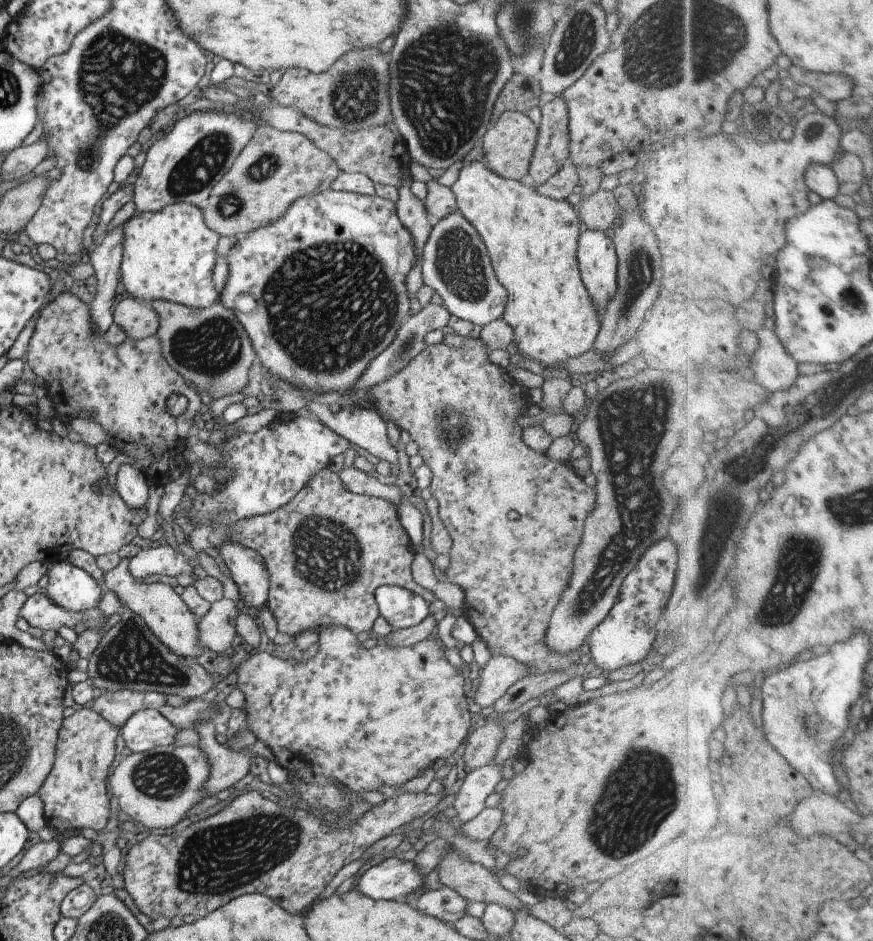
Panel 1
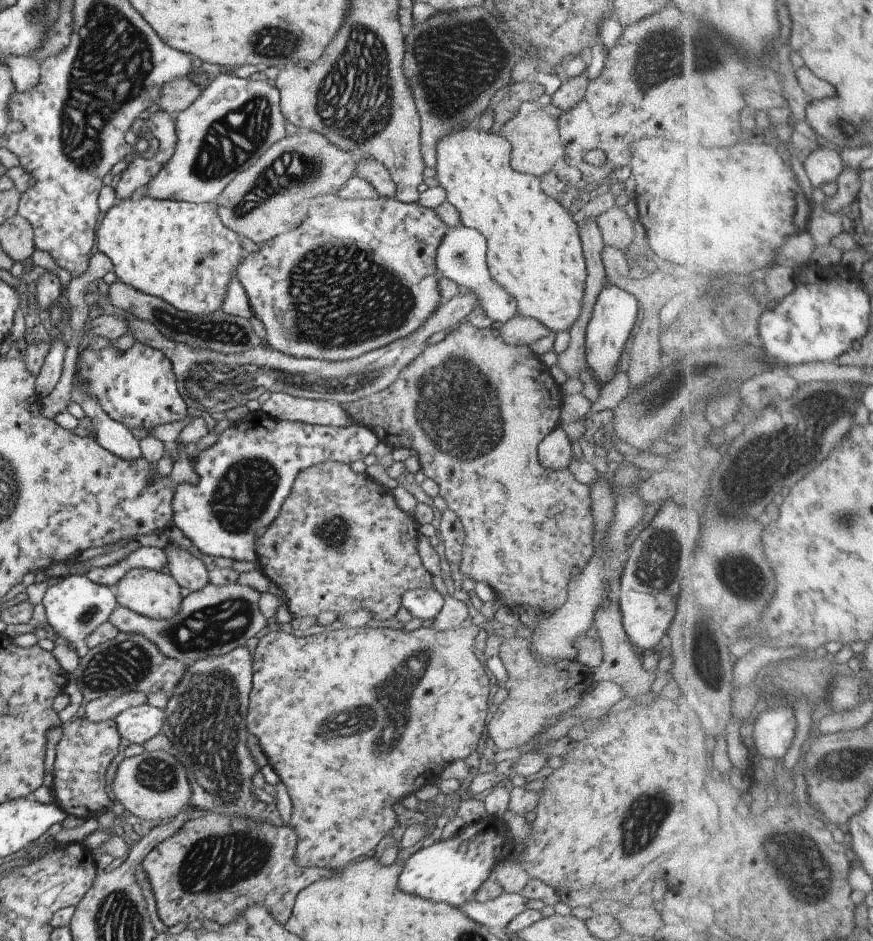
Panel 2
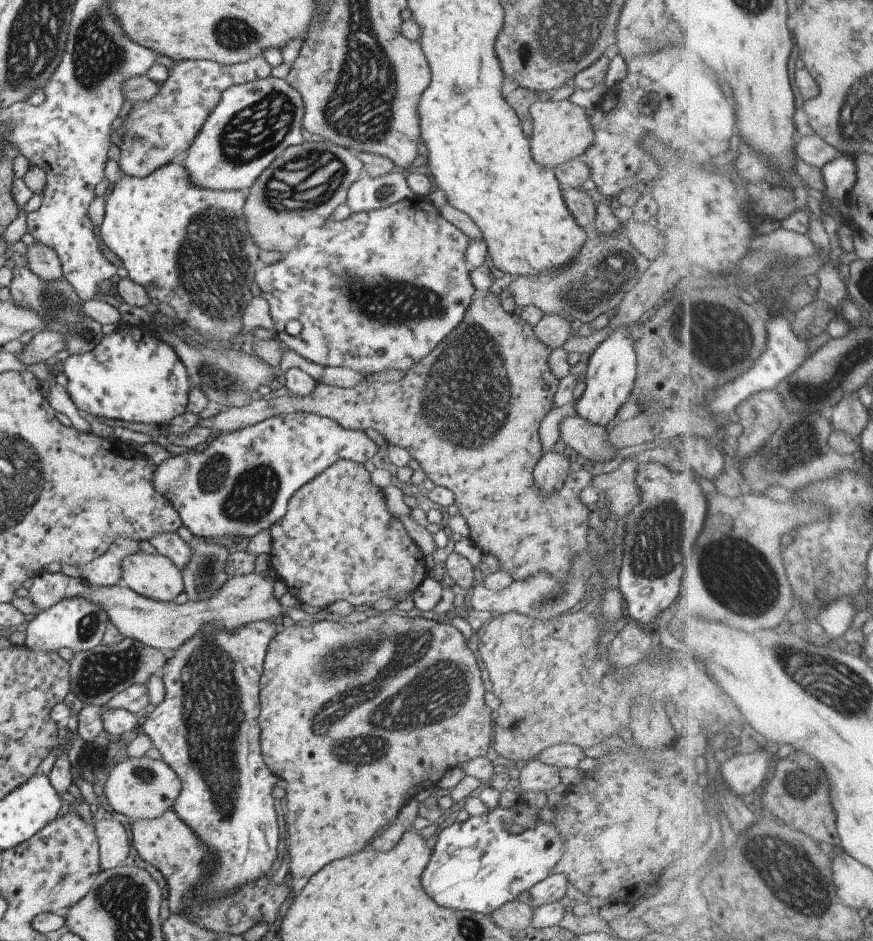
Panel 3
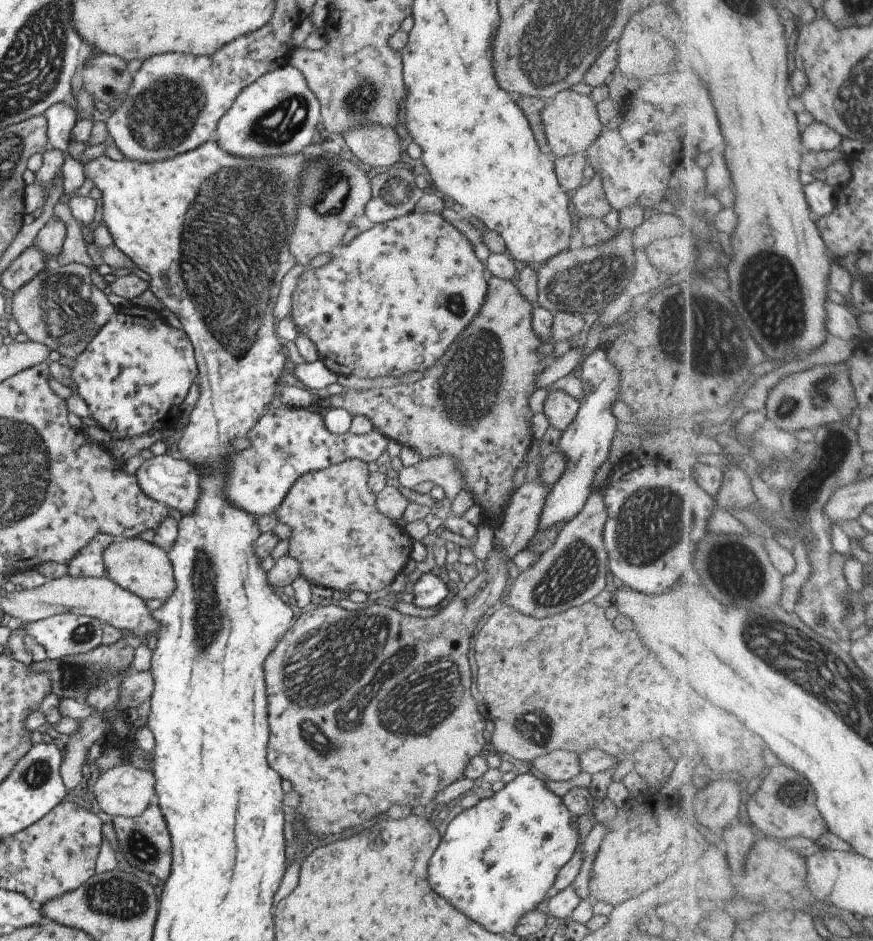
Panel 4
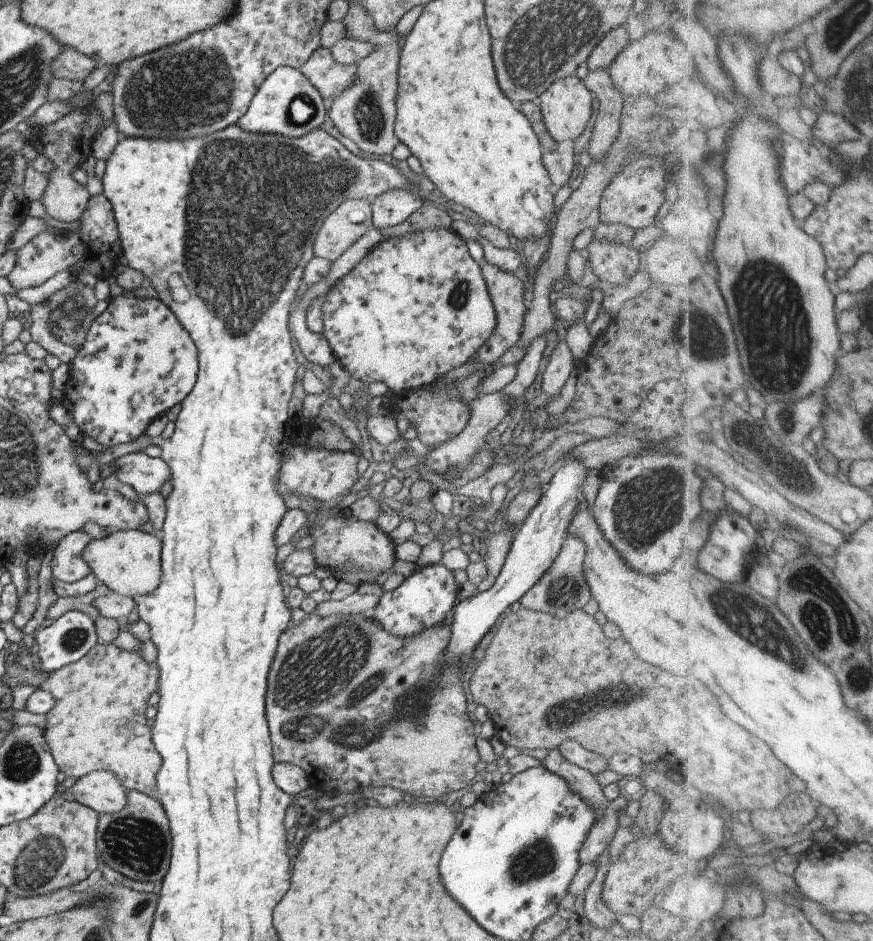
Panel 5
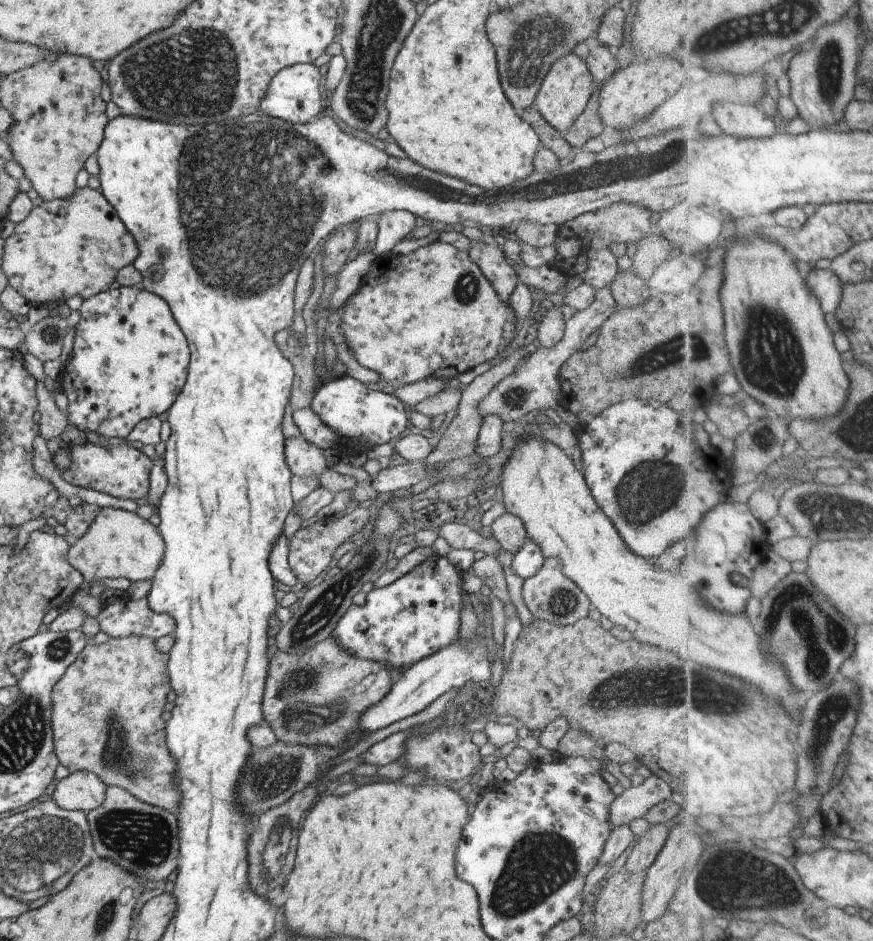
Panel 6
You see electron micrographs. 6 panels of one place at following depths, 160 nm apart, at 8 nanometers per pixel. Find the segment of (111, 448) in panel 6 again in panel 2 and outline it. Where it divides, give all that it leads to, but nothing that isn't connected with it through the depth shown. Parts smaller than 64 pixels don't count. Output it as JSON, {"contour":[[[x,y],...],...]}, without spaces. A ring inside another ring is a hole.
{"contour":[[[261,410],[255,414],[257,416],[238,420],[223,430],[214,444],[197,454],[195,464],[190,464],[199,478],[197,484],[173,485],[171,526],[177,527],[191,545],[200,551],[200,555],[257,564],[254,541],[265,526],[277,517],[283,500],[291,491],[295,476],[326,461],[348,465],[355,460],[362,460],[379,441],[371,430],[360,425],[333,428],[305,422],[271,420]]]}

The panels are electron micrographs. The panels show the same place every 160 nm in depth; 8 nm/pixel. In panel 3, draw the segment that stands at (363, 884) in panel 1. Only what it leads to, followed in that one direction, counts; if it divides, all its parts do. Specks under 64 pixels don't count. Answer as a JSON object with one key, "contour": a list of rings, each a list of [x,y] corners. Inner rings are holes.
{"contour":[[[519,801],[514,807],[496,807],[465,822],[450,822],[437,834],[429,861],[421,872],[423,890],[439,906],[489,916],[516,900],[521,892],[553,874],[551,870],[563,852],[563,840],[555,826],[539,820],[537,812]],[[509,824],[522,825],[523,830],[513,834],[508,831]]]}

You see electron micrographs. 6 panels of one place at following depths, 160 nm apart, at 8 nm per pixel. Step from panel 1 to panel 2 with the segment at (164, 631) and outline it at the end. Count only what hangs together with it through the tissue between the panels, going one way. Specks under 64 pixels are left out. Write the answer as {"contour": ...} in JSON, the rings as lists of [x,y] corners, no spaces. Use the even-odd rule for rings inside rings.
{"contour":[[[131,570],[111,589],[116,606],[123,606],[133,614],[139,614],[151,620],[161,620],[161,622],[173,618],[175,612],[179,612],[182,600],[175,580],[163,572],[153,572],[153,570]]]}

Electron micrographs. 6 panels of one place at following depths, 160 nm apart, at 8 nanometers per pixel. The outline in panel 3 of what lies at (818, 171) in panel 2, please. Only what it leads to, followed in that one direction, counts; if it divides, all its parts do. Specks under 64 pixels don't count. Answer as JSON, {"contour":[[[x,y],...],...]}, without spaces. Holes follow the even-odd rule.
{"contour":[[[819,134],[803,137],[797,144],[796,152],[803,166],[817,169],[824,169],[829,162],[841,154]]]}

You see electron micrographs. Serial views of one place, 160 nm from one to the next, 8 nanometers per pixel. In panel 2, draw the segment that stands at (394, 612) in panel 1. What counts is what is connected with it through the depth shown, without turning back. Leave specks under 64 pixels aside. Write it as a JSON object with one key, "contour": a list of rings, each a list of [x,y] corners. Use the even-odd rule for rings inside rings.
{"contour":[[[415,588],[401,592],[399,606],[404,608],[411,618],[431,621],[444,605],[442,597],[434,588]]]}

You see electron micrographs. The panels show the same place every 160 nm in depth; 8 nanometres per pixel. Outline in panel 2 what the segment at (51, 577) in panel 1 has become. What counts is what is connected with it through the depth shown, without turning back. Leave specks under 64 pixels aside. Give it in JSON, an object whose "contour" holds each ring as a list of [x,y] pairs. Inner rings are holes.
{"contour":[[[80,575],[67,576],[47,588],[41,604],[51,637],[68,644],[79,654],[79,658],[87,650],[87,646],[83,644],[83,638],[87,638],[91,632],[94,632],[99,624],[108,622],[109,614],[113,612],[113,608],[116,608],[115,596],[113,596],[111,588],[93,584],[86,577]]]}

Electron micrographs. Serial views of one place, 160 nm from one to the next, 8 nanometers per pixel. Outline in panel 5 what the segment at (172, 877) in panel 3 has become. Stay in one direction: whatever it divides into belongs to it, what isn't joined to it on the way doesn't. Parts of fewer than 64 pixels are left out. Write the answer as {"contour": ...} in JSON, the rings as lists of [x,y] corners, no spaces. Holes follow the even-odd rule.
{"contour":[[[127,790],[126,801],[120,811],[98,817],[95,838],[99,858],[119,874],[141,882],[155,882],[165,876],[169,866],[171,836],[167,818],[157,798]]]}

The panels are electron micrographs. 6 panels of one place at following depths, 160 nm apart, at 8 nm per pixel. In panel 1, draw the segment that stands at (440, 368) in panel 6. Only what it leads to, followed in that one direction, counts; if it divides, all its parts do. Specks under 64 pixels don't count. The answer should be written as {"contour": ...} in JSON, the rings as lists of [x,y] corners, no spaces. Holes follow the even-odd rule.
{"contour":[[[325,189],[315,195],[299,197],[287,209],[287,212],[275,222],[267,226],[248,232],[237,237],[235,245],[229,250],[226,257],[228,263],[227,282],[217,302],[234,312],[235,318],[247,333],[251,346],[254,348],[262,369],[290,385],[295,385],[298,390],[312,394],[314,400],[319,396],[335,397],[345,395],[362,407],[369,407],[372,411],[374,405],[364,398],[364,391],[357,391],[354,382],[362,375],[367,363],[376,357],[383,349],[390,345],[399,327],[407,320],[409,315],[409,298],[405,290],[405,276],[415,262],[416,254],[414,242],[408,230],[399,222],[396,215],[395,204],[383,197],[373,195],[360,195],[359,193],[346,193]]]}

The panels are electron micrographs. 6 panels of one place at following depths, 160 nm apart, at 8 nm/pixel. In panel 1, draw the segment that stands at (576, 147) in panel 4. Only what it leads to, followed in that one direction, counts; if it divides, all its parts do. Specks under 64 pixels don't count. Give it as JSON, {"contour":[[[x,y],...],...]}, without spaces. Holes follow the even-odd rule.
{"contour":[[[505,110],[493,122],[493,125],[488,126],[485,134],[481,137],[483,162],[497,176],[519,181],[528,173],[529,161],[532,157],[537,135],[537,124],[525,116],[525,113]]]}

